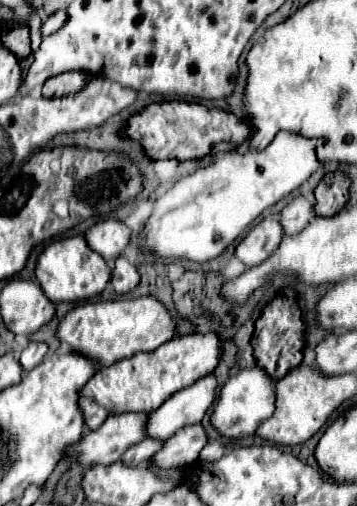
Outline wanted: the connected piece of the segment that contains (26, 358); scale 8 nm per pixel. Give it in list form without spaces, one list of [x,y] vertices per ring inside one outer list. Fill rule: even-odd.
[[[33,341],[33,343],[29,343],[29,347],[23,349],[21,359],[19,359],[23,371],[31,371],[33,367],[37,367],[37,365],[45,359],[47,349],[49,349],[49,347],[47,347],[45,343],[41,343],[41,341]]]

